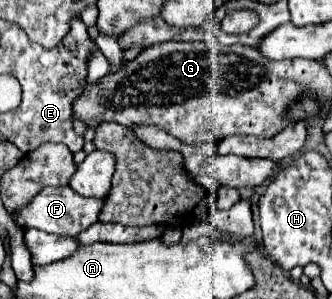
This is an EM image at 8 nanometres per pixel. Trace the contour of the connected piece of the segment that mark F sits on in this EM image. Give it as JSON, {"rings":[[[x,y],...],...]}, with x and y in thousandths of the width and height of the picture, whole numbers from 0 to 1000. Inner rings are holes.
{"rings":[[[211,622],[133,629],[78,696],[66,696],[48,716],[48,742],[54,756],[72,756],[72,763],[114,763],[133,776],[181,783],[181,789],[235,789],[247,769],[295,742],[295,716],[307,709],[307,689],[313,689],[313,662],[241,656]]]}

